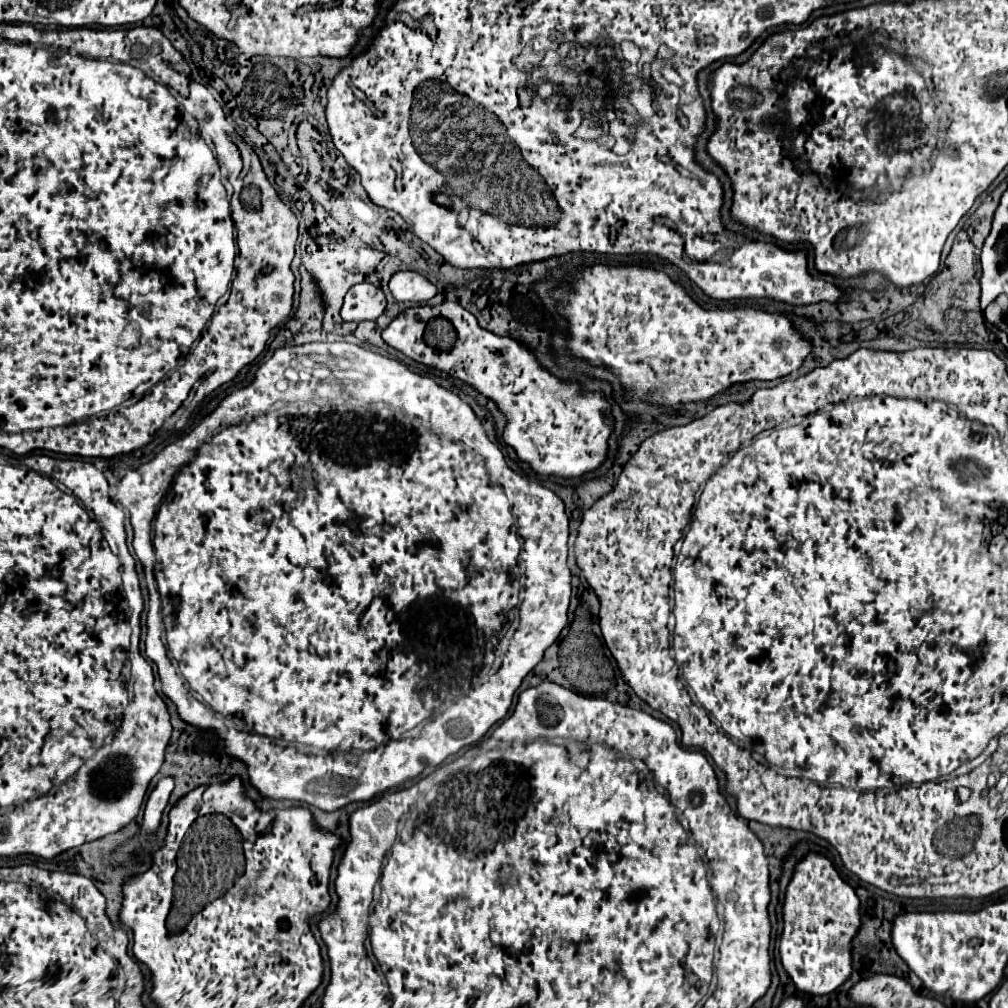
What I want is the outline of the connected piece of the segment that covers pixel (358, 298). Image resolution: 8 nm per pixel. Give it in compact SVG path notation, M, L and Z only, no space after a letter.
M358 283L354 285L342 305L342 319L344 321L376 321L386 309L384 291L372 283Z

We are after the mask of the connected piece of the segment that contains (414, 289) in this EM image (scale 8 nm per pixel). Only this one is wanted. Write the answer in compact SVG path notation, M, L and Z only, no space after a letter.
M398 271L390 279L390 293L402 303L426 303L436 295L436 285L416 271Z

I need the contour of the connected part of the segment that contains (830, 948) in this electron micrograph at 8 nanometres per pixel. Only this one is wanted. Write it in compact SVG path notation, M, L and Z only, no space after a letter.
M806 853L806 857L796 863L792 879L786 885L782 907L784 929L780 937L780 959L800 993L826 995L850 977L850 941L860 927L858 907L856 891L842 881L826 855Z

